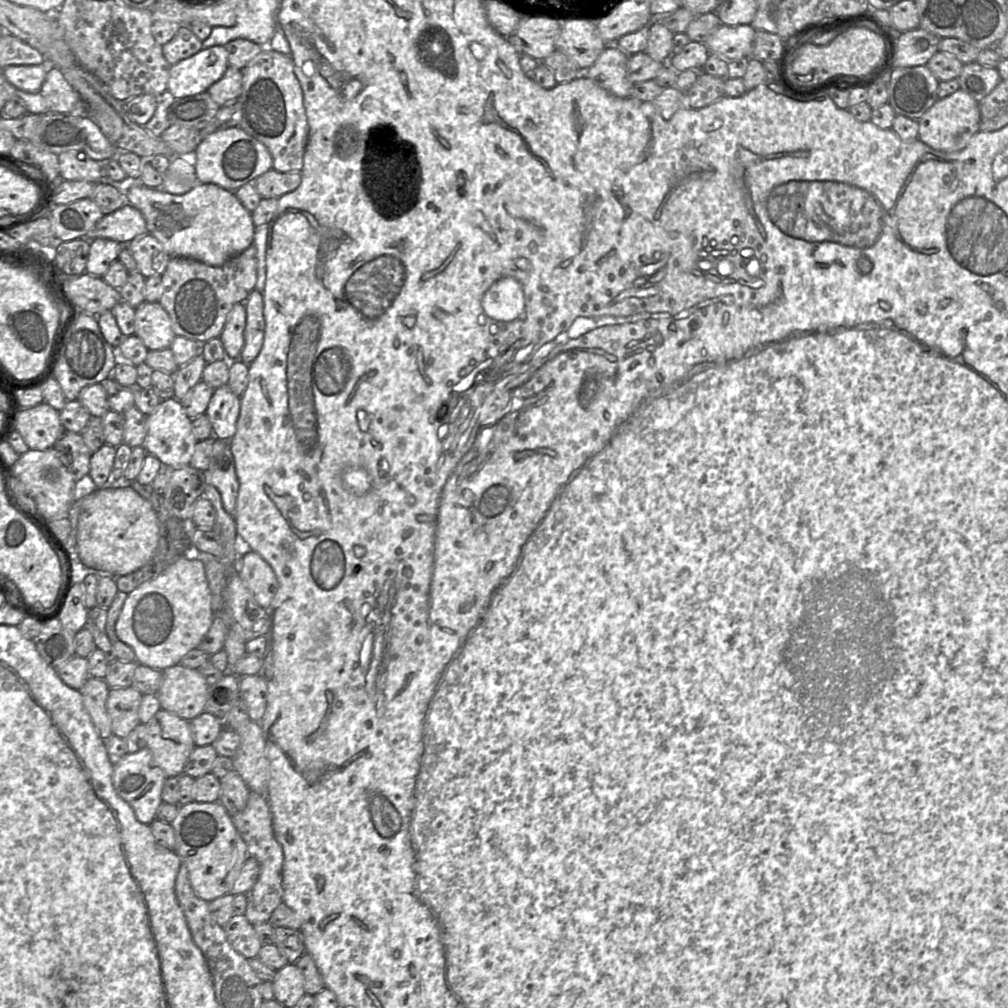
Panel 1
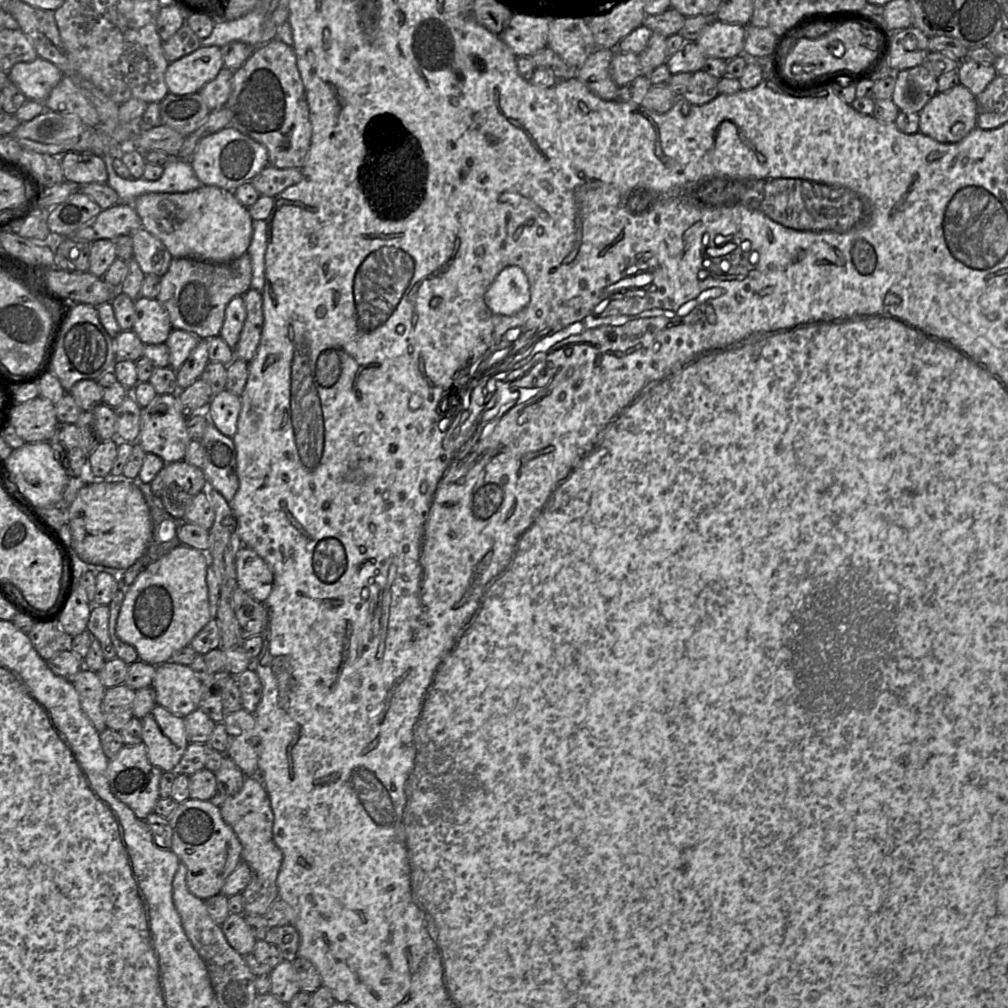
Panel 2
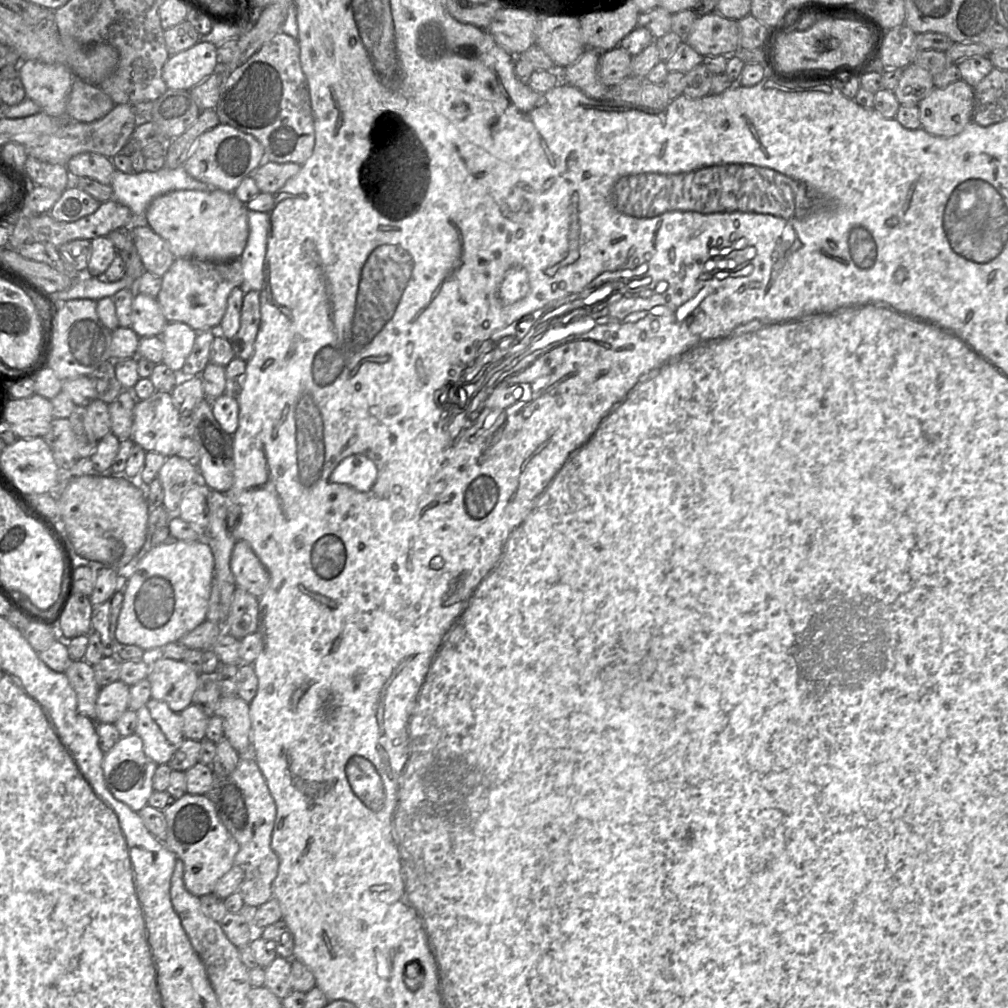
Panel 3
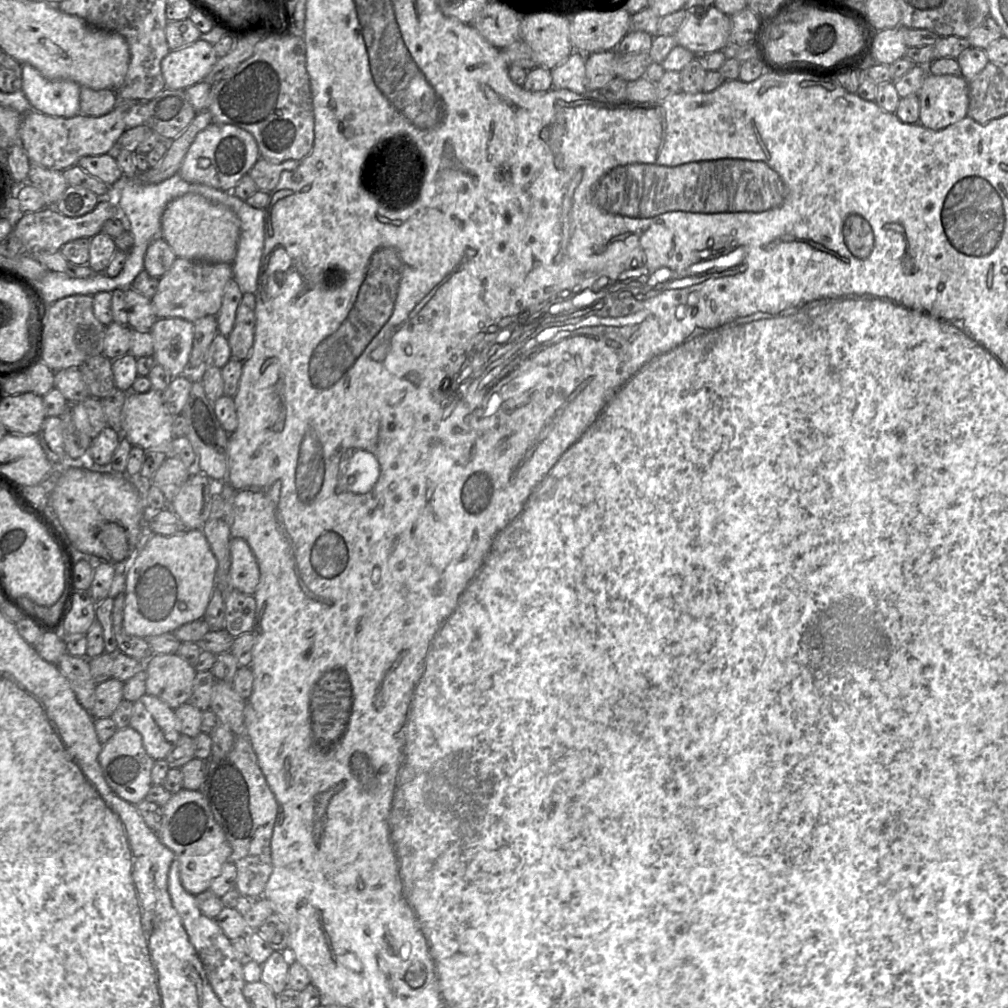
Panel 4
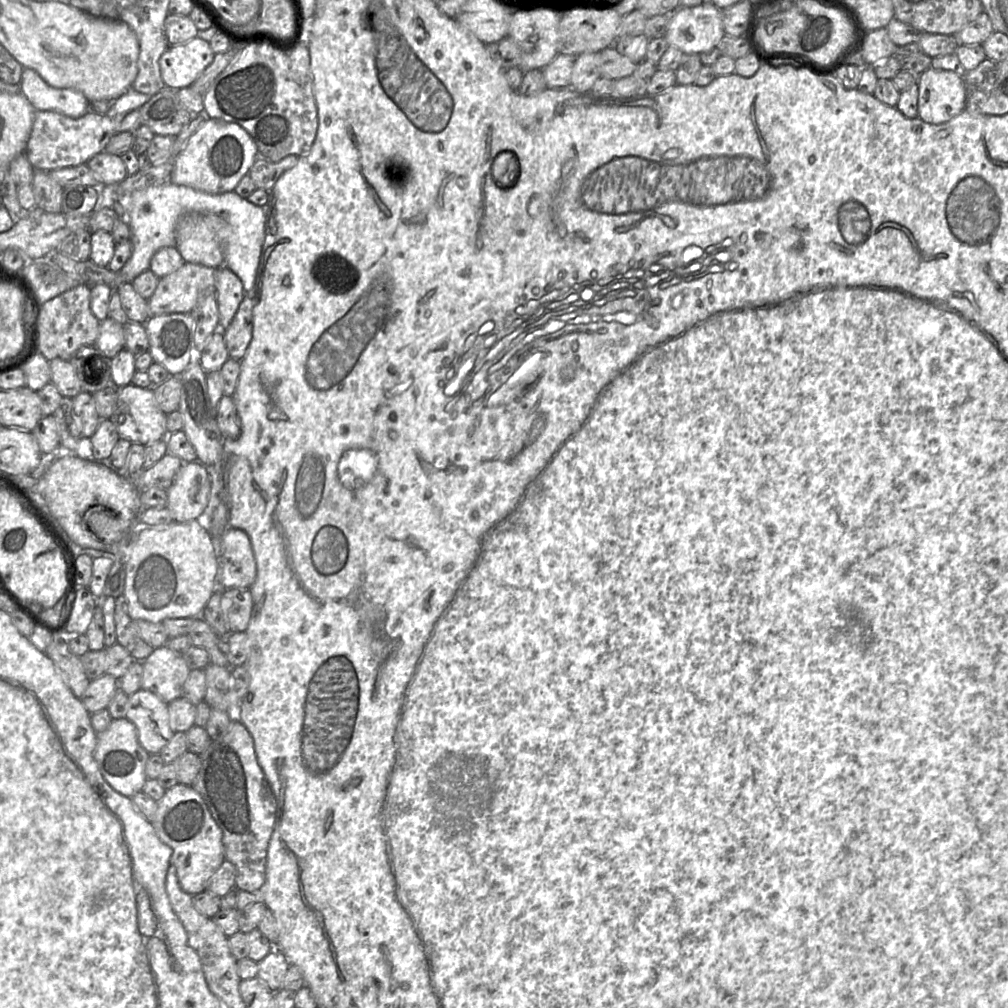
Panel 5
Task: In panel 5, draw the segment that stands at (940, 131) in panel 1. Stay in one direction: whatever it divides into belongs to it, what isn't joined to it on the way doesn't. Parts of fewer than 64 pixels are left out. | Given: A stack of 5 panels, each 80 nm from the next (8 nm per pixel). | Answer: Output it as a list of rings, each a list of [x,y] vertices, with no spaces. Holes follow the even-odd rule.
[[[929,67],[918,76],[918,117],[926,123],[942,124],[966,107],[964,78],[951,70]]]

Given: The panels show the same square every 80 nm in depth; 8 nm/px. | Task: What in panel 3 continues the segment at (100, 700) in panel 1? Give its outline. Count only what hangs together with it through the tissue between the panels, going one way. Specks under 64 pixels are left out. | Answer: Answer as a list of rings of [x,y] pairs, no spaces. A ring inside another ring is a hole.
[[[85,660],[71,661],[64,672],[75,691],[79,710],[96,721],[96,700],[100,690],[96,682],[93,666]]]

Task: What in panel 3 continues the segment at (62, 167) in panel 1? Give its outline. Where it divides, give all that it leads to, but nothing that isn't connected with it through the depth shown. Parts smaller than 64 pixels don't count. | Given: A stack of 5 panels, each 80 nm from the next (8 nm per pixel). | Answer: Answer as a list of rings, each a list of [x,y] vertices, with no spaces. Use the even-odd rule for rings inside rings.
[[[80,153],[66,164],[72,177],[88,177],[104,185],[111,185],[116,169],[112,158],[96,153]]]

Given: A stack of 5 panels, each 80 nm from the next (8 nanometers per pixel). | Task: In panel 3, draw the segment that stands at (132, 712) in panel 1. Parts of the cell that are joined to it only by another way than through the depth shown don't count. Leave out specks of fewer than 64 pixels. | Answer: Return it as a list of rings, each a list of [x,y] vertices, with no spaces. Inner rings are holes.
[[[118,680],[101,687],[96,700],[96,721],[114,724],[128,709],[130,686]]]

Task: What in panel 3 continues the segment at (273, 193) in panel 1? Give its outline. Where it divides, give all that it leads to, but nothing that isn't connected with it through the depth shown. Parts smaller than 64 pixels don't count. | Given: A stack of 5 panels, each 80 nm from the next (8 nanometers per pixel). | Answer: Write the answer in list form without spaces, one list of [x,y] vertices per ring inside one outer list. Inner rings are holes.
[[[264,160],[261,165],[254,170],[250,177],[256,183],[260,192],[273,194],[300,171],[301,166],[296,163],[275,163]]]

